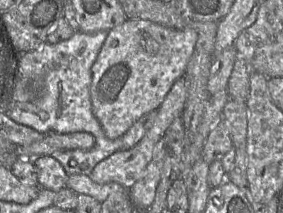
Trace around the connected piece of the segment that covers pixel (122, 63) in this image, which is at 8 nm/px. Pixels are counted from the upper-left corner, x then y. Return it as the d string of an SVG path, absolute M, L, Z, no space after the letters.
M127 19L108 31L91 72L90 98L92 111L109 139L122 137L143 115L156 110L176 80L183 77L198 34L192 28L173 29L149 20Z

